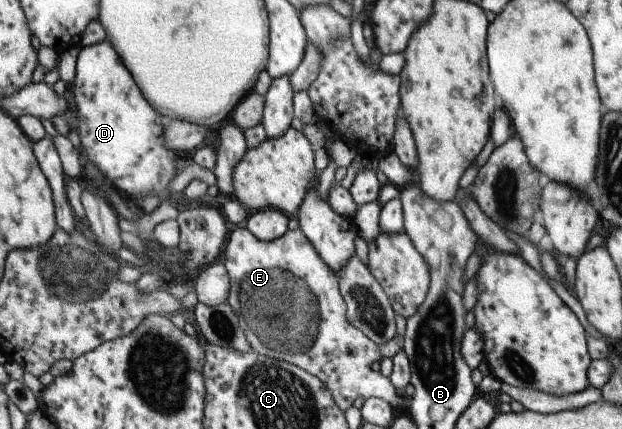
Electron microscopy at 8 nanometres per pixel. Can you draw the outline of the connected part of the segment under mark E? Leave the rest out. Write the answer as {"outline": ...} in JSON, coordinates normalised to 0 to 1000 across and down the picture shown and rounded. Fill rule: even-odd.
{"outline":[[[378,531],[368,545],[359,583],[359,620],[368,650],[363,704],[381,737],[379,751],[391,769],[397,802],[404,807],[404,818],[436,837],[461,841],[511,881],[529,909],[545,956],[568,949],[568,932],[580,921],[611,928],[627,942],[637,963],[650,960],[656,928],[648,928],[629,900],[625,879],[596,862],[595,851],[613,839],[609,807],[558,751],[556,713],[543,674],[540,636],[526,625],[526,615],[510,597],[513,587],[503,578],[506,573],[500,573],[481,531],[461,536],[455,550],[432,564],[413,559],[397,531]]]}

